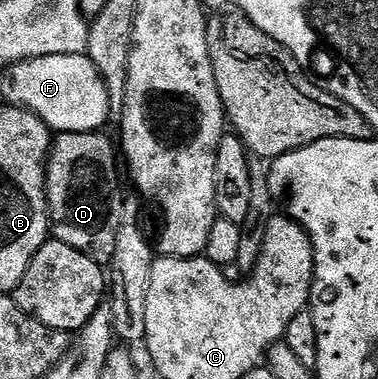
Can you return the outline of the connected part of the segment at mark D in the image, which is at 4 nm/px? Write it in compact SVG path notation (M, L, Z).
M105 133L58 134L53 139L46 167L46 201L52 223L52 234L57 241L68 244L87 254L94 262L106 264L111 261L116 248L116 215L119 203L115 197L116 182L110 179L114 174L116 146L105 138Z

